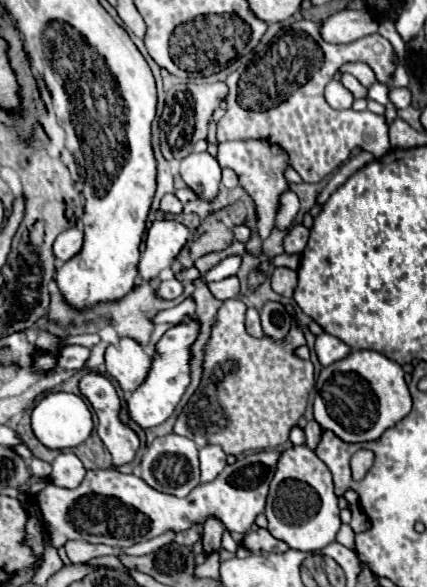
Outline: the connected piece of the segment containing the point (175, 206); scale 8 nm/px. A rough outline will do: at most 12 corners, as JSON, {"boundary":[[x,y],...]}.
{"boundary":[[165,194],[159,208],[167,214],[181,214],[183,204],[175,194]]}

